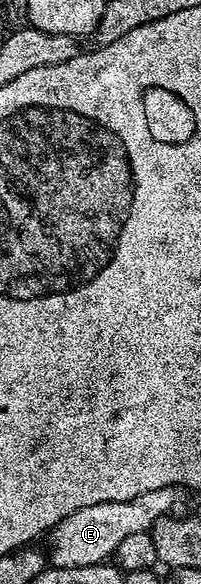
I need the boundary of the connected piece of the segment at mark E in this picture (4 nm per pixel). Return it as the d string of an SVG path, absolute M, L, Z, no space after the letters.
M175 487L156 488L156 492L144 492L140 496L132 496L132 500L119 502L105 502L104 504L91 504L89 508L80 508L80 512L72 512L64 520L60 520L49 531L50 550L48 549L48 562L50 566L60 568L84 568L88 564L106 562L120 546L124 536L136 536L136 532L148 532L158 523L159 518L164 518L175 513L178 506L179 491Z

